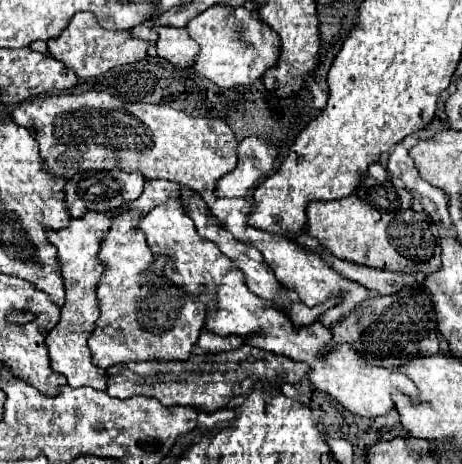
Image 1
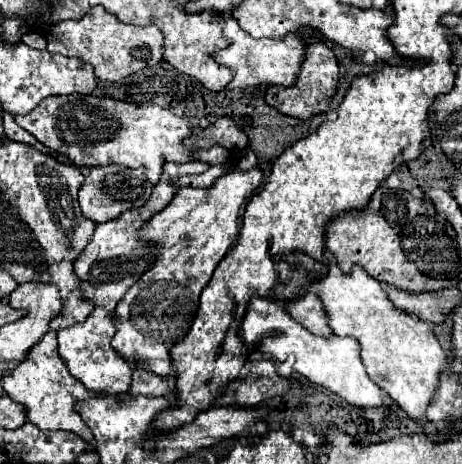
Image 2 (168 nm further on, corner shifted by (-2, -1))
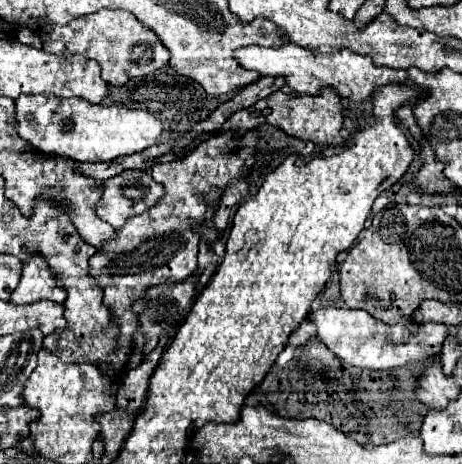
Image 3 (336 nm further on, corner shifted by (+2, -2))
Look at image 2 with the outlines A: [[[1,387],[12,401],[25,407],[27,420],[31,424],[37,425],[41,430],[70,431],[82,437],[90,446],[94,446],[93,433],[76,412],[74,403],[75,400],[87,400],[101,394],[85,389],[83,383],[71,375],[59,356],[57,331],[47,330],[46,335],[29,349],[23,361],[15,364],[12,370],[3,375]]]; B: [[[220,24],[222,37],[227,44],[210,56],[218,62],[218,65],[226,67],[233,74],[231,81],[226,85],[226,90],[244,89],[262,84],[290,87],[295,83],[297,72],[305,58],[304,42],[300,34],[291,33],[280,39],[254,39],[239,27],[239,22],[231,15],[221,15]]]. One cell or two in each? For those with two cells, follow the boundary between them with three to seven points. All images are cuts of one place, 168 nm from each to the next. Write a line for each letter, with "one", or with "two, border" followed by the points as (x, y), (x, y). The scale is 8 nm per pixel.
A: one
B: one

